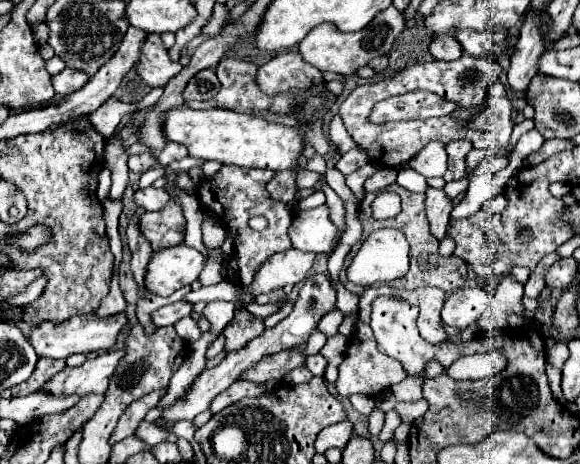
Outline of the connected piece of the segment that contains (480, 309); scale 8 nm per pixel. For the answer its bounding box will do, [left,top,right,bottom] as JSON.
[441,290,491,330]

